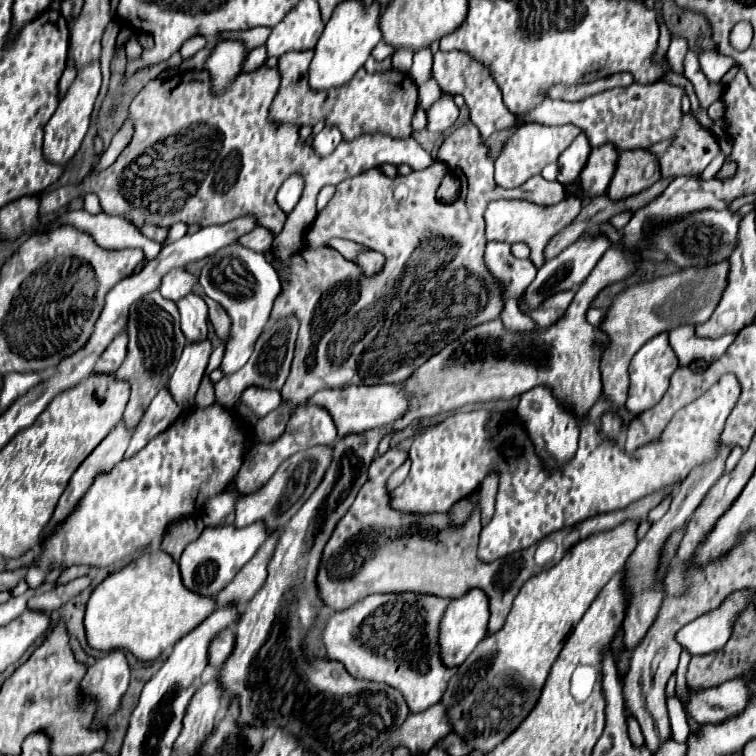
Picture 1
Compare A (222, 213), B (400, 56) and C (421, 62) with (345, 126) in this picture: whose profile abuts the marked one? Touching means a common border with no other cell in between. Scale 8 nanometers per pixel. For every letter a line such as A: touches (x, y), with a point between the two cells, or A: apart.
A: touches (272, 102)
B: touches (400, 70)
C: touches (412, 79)

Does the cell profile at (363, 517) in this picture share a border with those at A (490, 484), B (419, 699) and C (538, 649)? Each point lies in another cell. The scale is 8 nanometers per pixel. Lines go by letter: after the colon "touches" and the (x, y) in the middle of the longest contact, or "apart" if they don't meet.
A: touches (479, 510)
B: touches (393, 593)
C: touches (512, 604)

